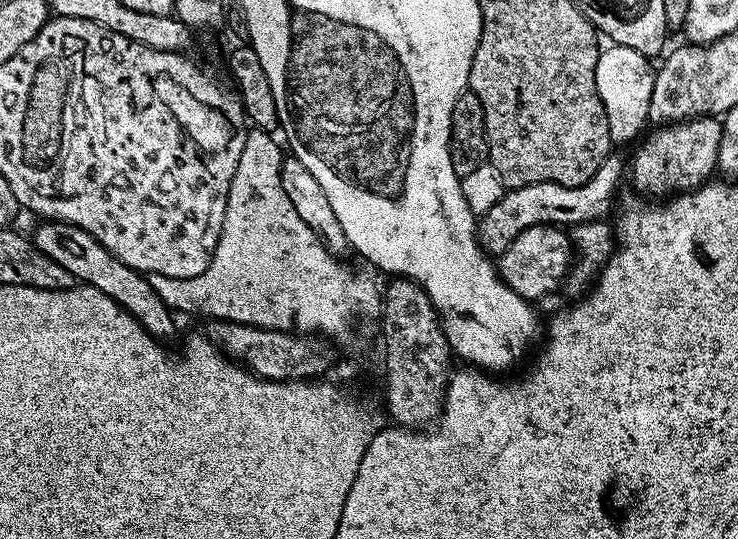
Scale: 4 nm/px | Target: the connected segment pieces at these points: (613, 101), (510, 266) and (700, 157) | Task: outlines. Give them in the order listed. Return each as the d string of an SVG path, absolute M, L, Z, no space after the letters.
M612 44L601 51L596 67L596 85L598 98L602 98L602 106L606 110L613 145L628 144L632 139L635 141L645 131L646 93L654 72L653 65L648 64L651 64L649 57L621 44Z
M543 224L522 230L518 238L498 257L498 275L501 280L524 300L537 302L565 283L574 264L574 244L567 231Z
M698 116L695 120L682 120L679 124L666 124L652 130L656 132L649 131L639 141L640 149L633 154L632 164L630 160L632 184L641 192L637 193L644 198L671 198L699 188L711 177L708 175L712 171L717 171L721 127L719 119Z

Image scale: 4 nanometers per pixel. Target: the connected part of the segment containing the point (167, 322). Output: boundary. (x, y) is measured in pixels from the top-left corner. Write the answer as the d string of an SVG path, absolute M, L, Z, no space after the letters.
M49 220L41 225L36 236L34 235L34 243L38 250L42 250L42 254L46 254L46 258L54 258L58 266L66 266L66 270L70 270L70 274L81 285L97 288L102 290L102 294L114 298L114 302L126 309L157 341L165 342L175 334L177 317L173 309L167 308L162 302L154 286L150 286L147 275L126 266L126 262L106 250L106 246L98 242L98 238L86 234L86 230L78 226L63 224L61 220Z

